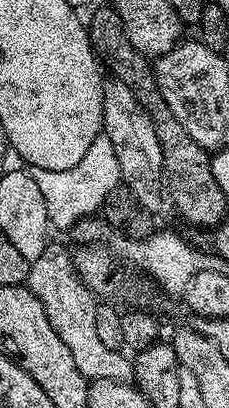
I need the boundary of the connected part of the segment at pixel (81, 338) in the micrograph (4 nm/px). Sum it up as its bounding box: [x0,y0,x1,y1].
[25,245,134,384]

